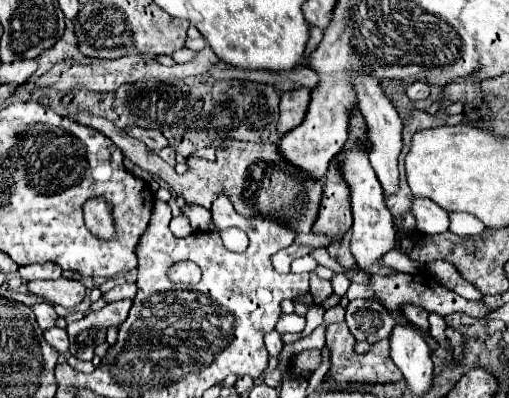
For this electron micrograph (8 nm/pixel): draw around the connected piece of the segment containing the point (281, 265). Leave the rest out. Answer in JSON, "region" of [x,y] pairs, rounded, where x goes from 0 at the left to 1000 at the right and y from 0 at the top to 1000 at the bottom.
{"region":[[[574,611],[570,621],[550,626],[550,631],[534,646],[534,666],[538,666],[538,676],[550,681],[550,686],[570,686],[570,661],[574,661],[578,651],[585,651],[585,646],[605,641],[609,631],[613,631],[609,616],[585,616],[585,611]]]}

